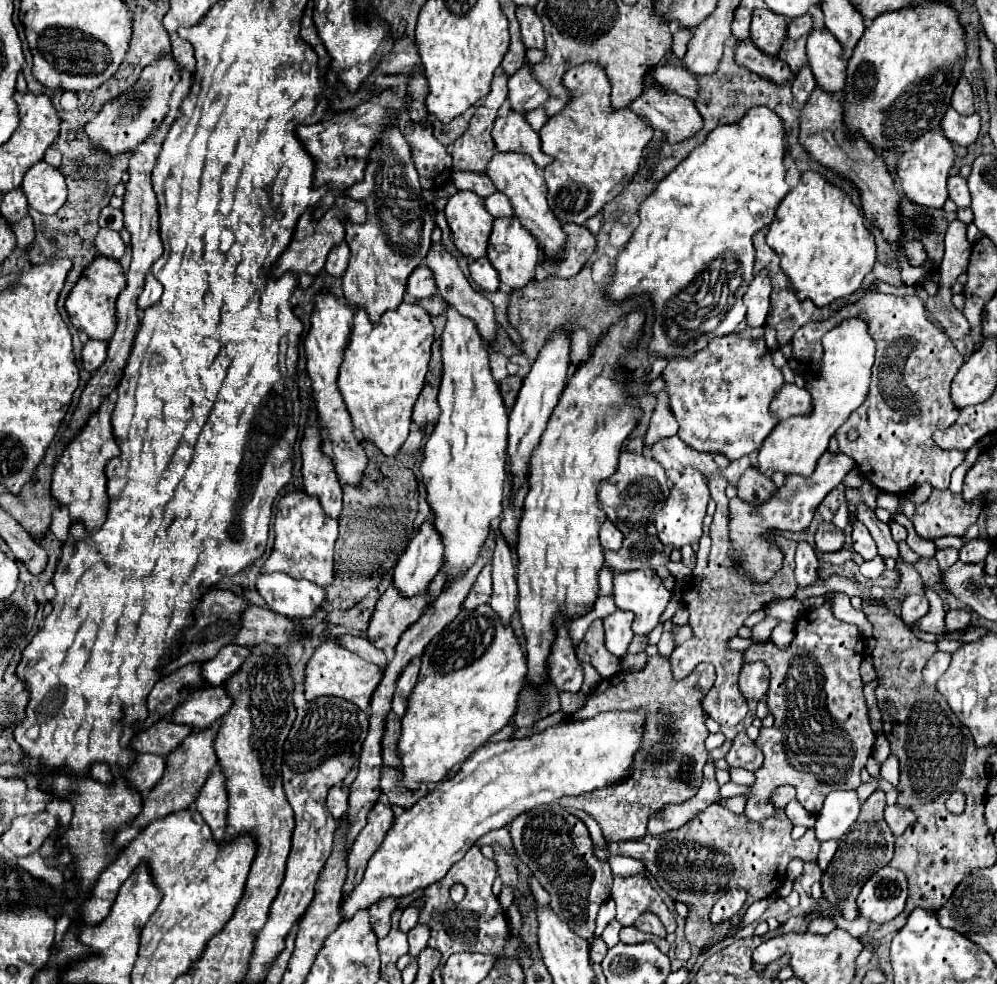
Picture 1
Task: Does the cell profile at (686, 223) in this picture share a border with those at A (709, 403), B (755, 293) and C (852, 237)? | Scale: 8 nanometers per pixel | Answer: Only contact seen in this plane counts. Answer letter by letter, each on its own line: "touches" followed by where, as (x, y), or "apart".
A: touches (704, 348)
B: touches (742, 297)
C: touches (776, 210)

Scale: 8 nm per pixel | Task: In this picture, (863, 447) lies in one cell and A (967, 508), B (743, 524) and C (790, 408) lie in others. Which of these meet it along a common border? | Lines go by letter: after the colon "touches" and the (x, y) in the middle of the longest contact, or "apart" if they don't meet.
A: touches (941, 489)
B: touches (849, 457)
C: apart

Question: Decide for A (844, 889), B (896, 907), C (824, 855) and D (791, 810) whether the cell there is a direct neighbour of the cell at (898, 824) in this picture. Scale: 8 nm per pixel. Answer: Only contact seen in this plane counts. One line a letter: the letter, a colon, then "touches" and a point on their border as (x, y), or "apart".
A: touches (887, 823)
B: apart
C: apart
D: apart

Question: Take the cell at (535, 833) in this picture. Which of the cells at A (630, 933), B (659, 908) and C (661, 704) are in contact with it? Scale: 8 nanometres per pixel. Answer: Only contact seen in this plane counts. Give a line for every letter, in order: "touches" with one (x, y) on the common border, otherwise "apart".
A: apart
B: touches (611, 885)
C: touches (561, 805)

